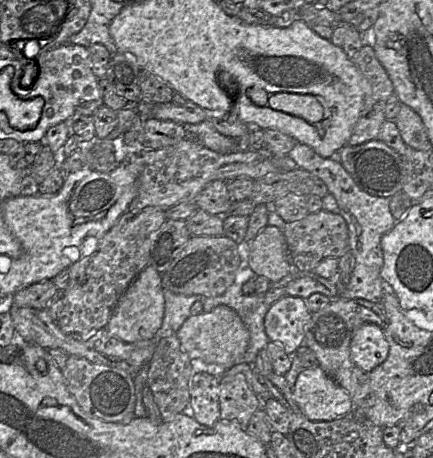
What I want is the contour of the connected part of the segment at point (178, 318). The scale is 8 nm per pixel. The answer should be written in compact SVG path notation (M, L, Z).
M166 289L163 290L163 296L165 304L163 321L157 331L156 339L153 339L156 345L159 340L175 334L185 320L192 316L190 313L191 306L198 300L203 303L205 299L201 295L185 296L174 294Z

